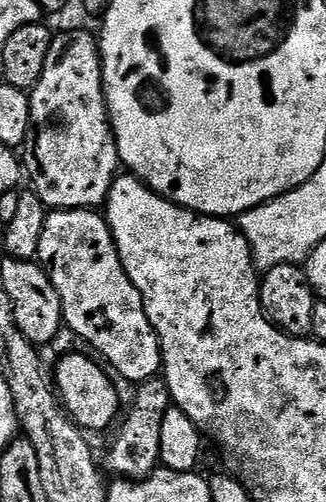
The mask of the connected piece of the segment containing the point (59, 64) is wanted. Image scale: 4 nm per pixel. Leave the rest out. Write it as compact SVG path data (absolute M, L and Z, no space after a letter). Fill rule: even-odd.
M59 31L48 50L44 74L29 98L34 160L38 163L33 191L50 210L94 210L105 205L120 161L118 143L110 127L110 112L106 108L99 37L90 32Z

